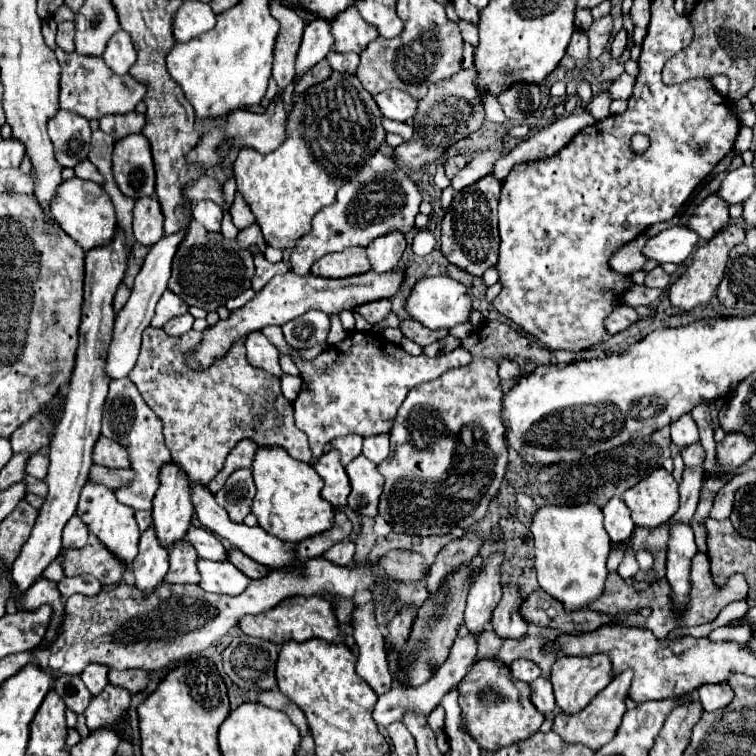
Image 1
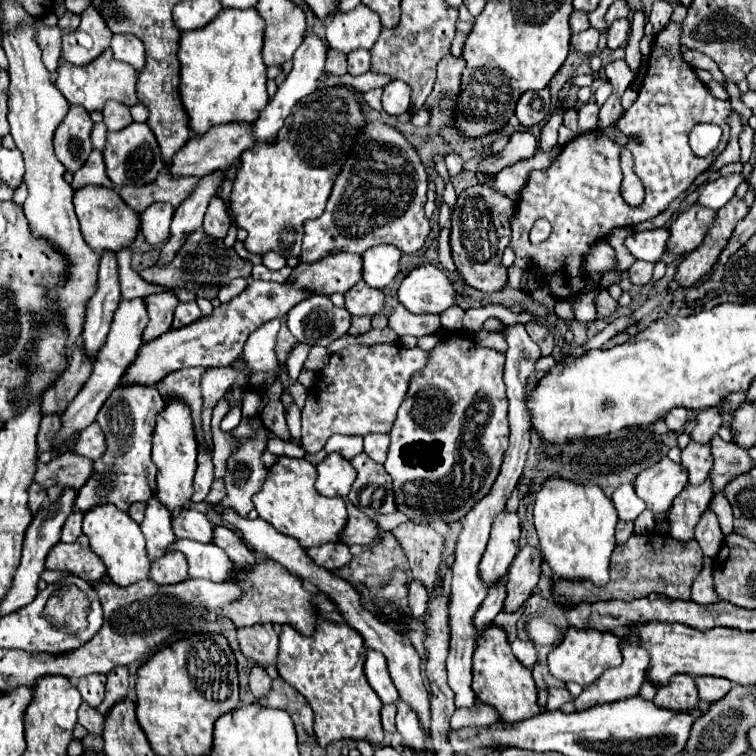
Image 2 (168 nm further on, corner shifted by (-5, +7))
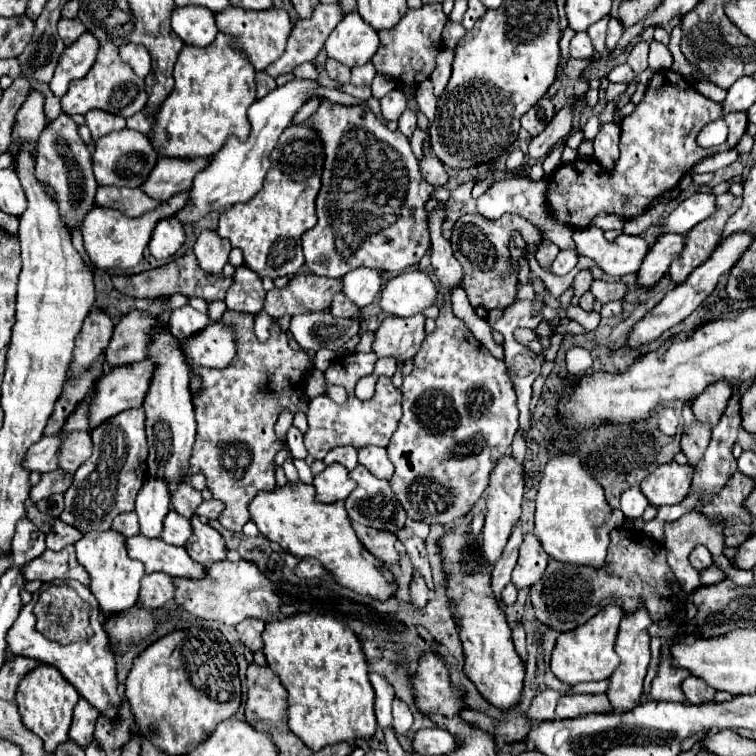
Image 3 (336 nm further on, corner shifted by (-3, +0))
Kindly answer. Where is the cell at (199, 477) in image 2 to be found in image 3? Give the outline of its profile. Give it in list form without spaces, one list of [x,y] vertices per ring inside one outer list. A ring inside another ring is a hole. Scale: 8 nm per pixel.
[[[184,482],[178,484],[178,488],[172,492],[172,504],[178,514],[192,518],[198,504],[202,504],[202,494],[196,488],[192,488],[188,482]]]

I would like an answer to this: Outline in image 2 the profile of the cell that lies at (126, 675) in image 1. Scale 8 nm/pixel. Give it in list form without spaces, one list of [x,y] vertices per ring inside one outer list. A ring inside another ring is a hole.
[[[116,667],[108,673],[108,681],[106,681],[106,695],[104,701],[100,703],[98,711],[102,715],[106,715],[118,701],[128,697],[128,669],[126,667]]]

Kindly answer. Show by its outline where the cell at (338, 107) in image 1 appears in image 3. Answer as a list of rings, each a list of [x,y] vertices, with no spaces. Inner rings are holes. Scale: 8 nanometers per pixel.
[[[310,118],[304,124],[292,124],[292,126],[284,128],[276,148],[272,150],[272,168],[268,170],[268,174],[264,178],[262,192],[258,192],[258,196],[254,196],[254,200],[248,200],[246,204],[234,204],[220,216],[218,234],[222,238],[228,238],[232,242],[232,246],[238,246],[244,252],[244,264],[248,268],[252,268],[256,274],[268,276],[268,278],[278,278],[278,276],[296,274],[302,268],[304,256],[302,256],[300,236],[306,230],[314,228],[314,224],[318,220],[316,218],[316,196],[322,186],[322,164],[324,164],[322,140],[320,140],[318,132],[314,132]]]

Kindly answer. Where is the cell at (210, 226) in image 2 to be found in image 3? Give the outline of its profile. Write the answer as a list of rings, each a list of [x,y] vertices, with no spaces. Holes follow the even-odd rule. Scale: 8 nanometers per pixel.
[[[202,230],[194,242],[194,254],[206,272],[220,274],[232,250],[230,240],[218,236],[216,230]]]

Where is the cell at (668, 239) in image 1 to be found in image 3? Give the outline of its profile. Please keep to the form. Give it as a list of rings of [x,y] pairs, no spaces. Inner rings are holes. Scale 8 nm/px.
[[[596,226],[574,232],[576,248],[582,256],[598,262],[598,266],[610,276],[626,276],[638,272],[650,244],[642,236],[620,234],[614,242],[606,242],[604,232]]]

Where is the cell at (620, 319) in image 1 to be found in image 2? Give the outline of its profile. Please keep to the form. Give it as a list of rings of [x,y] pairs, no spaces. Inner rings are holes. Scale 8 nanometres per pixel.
[[[600,289],[600,291],[598,291],[594,305],[596,305],[598,315],[604,315],[604,317],[610,317],[610,313],[614,313],[616,307],[618,307],[618,303],[608,295],[606,289]]]

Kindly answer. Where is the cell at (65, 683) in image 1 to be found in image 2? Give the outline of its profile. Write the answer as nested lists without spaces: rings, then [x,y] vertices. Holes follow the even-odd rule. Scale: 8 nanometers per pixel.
[[[80,705],[78,709],[78,723],[92,735],[102,735],[104,731],[104,717],[100,717],[100,713],[88,705]]]

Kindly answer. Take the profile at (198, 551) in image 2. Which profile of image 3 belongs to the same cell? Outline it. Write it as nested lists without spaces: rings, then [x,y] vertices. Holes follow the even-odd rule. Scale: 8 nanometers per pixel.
[[[142,534],[126,538],[128,556],[146,566],[146,574],[166,572],[174,578],[202,578],[208,568],[190,558],[186,548],[174,548],[164,540],[148,540]]]

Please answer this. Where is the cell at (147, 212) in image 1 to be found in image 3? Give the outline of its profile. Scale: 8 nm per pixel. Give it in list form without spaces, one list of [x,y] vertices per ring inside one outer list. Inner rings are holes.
[[[176,216],[162,218],[152,230],[152,240],[148,250],[154,258],[170,258],[184,242],[184,228]]]

